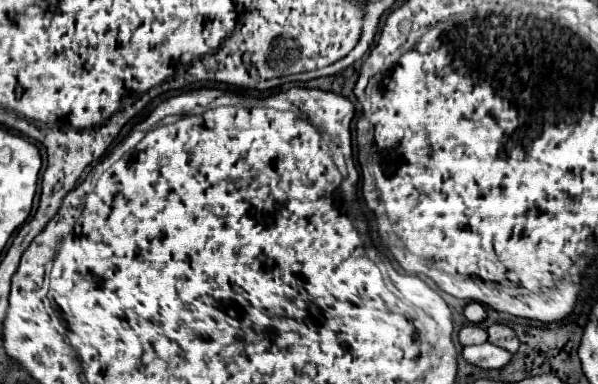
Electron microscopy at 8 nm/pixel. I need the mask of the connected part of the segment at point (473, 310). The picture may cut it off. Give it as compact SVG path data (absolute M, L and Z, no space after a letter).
M470 301L466 307L464 307L464 315L466 319L470 319L472 323L480 323L486 315L486 307L482 303L476 303L476 301Z

